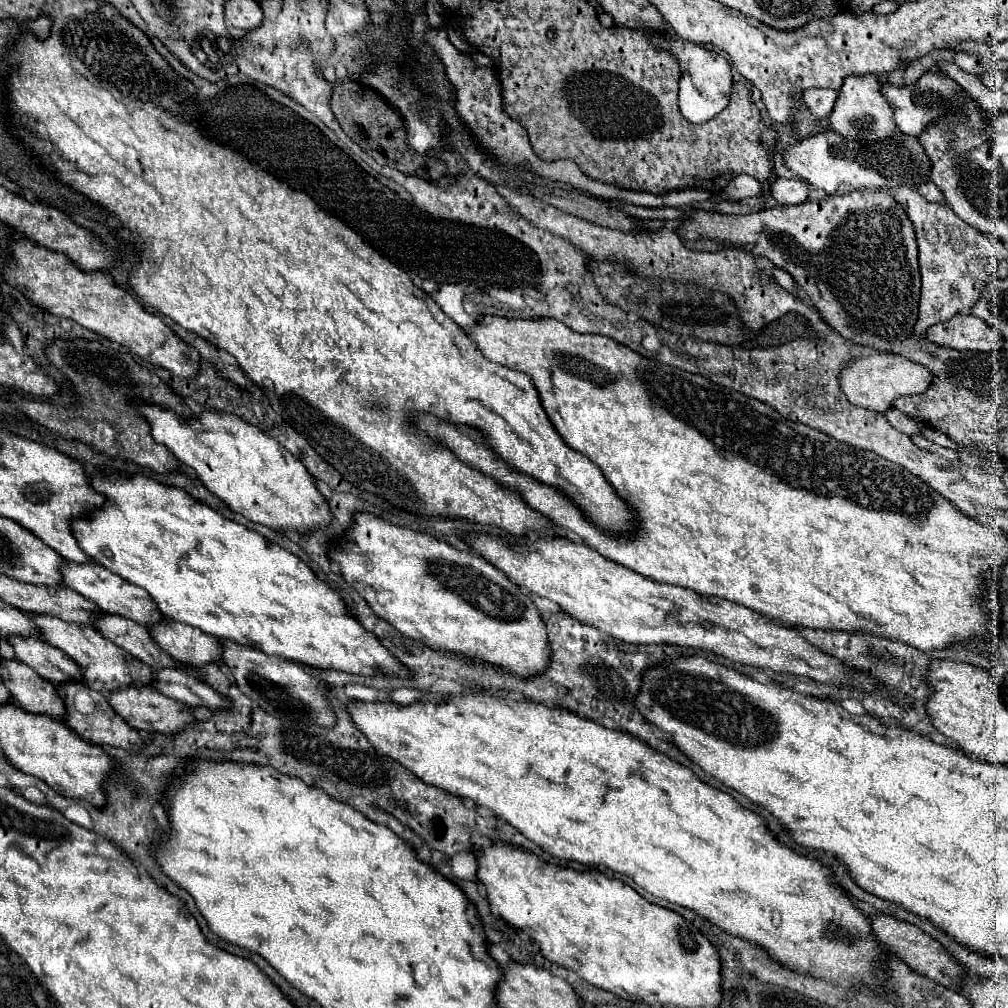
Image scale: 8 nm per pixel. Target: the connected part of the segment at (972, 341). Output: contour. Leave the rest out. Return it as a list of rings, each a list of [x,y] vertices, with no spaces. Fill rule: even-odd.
[[[955,315],[949,321],[937,323],[935,327],[929,327],[927,331],[927,339],[941,345],[941,347],[951,347],[957,351],[995,351],[1003,347],[1003,335],[999,335],[999,331],[995,331],[995,327],[991,327],[989,323],[983,323],[983,319],[975,317],[975,315]]]

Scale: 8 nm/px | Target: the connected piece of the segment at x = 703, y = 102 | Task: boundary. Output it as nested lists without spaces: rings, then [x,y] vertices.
[[[671,29],[667,33],[659,33],[659,35],[643,31],[643,35],[657,49],[663,49],[663,51],[675,55],[675,59],[679,61],[679,69],[681,69],[679,107],[681,107],[681,113],[683,113],[685,119],[689,119],[691,123],[705,123],[705,121],[713,119],[717,113],[721,113],[727,107],[733,77],[731,77],[731,67],[729,67],[725,57],[721,57],[719,53],[715,53],[715,51],[703,47],[703,45],[679,39]]]

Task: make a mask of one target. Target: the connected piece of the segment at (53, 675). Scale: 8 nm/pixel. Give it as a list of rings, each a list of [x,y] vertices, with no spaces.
[[[9,637],[17,659],[25,665],[29,665],[31,669],[35,669],[43,679],[55,683],[55,685],[63,685],[67,681],[81,681],[83,673],[81,667],[69,659],[67,655],[63,655],[59,649],[51,647],[49,643],[43,643],[37,637]]]

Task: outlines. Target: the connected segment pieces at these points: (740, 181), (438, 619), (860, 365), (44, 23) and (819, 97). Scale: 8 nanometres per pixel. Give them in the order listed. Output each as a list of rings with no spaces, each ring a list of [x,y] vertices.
[[[741,175],[737,179],[733,179],[727,185],[727,191],[721,193],[721,197],[725,201],[733,201],[735,199],[747,199],[747,197],[759,197],[761,195],[761,183],[749,175]]]
[[[357,513],[351,527],[353,543],[339,543],[331,553],[331,561],[339,565],[347,583],[369,603],[375,615],[391,623],[405,637],[425,643],[429,649],[455,653],[493,667],[499,667],[519,679],[541,675],[551,661],[551,647],[547,645],[547,629],[533,605],[531,597],[515,583],[469,551],[459,551],[431,535],[391,525],[389,521]]]
[[[875,351],[871,355],[863,355],[857,361],[849,363],[843,371],[841,371],[841,389],[847,395],[847,399],[859,407],[865,409],[873,409],[873,411],[887,411],[893,407],[893,401],[905,395],[913,395],[913,393],[923,393],[931,387],[933,383],[933,373],[915,363],[909,361],[901,355],[891,355],[891,353],[883,353],[883,351]]]
[[[41,15],[37,19],[29,19],[27,31],[37,35],[37,39],[47,39],[47,35],[51,35],[51,19],[41,17]]]
[[[811,88],[804,92],[804,102],[817,119],[831,115],[835,99],[837,99],[837,91],[833,89]]]

